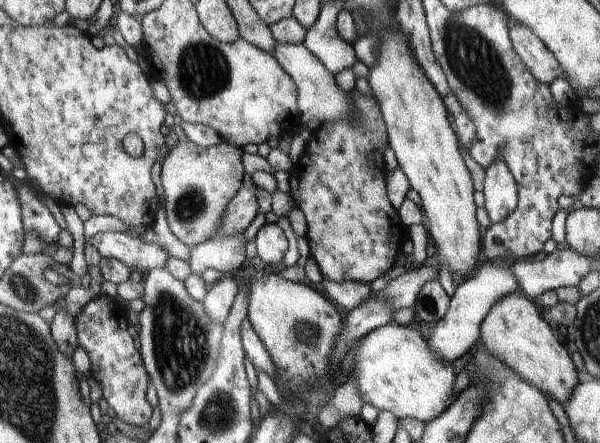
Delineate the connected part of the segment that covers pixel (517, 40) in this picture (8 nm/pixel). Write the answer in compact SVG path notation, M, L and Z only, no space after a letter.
M520 23L509 28L509 42L514 52L520 57L528 72L540 82L550 87L556 78L568 82L564 70L544 43L527 26Z

